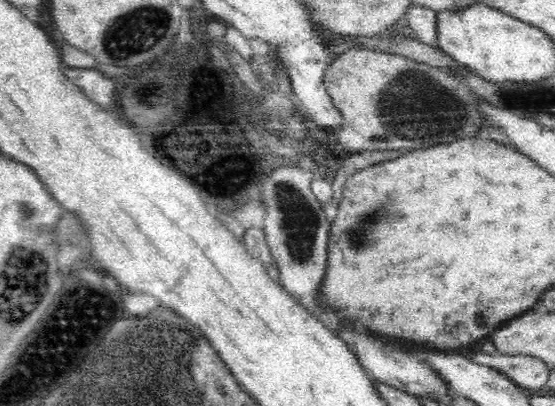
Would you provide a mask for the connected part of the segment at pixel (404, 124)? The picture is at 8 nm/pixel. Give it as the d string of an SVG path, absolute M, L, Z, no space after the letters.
M360 47L350 48L326 68L323 78L334 107L342 114L342 125L338 127L338 131L334 131L334 135L337 142L343 145L344 151L354 151L357 154L364 150L426 149L477 137L482 125L489 125L476 110L476 96L468 85L445 70L401 55Z

